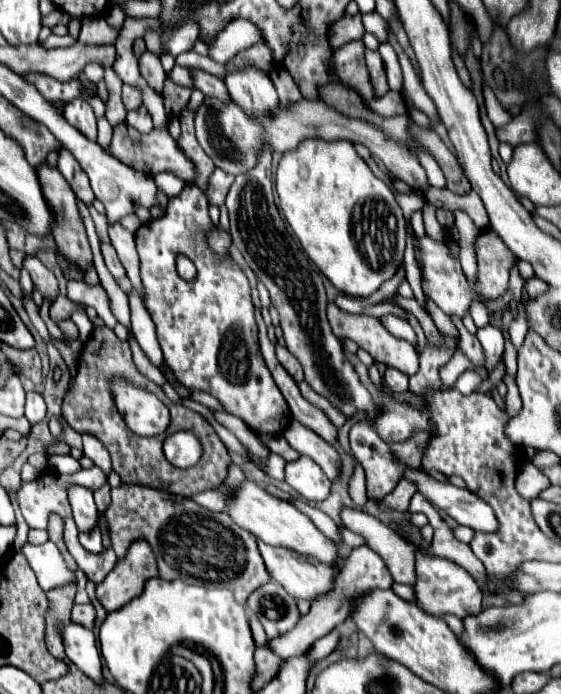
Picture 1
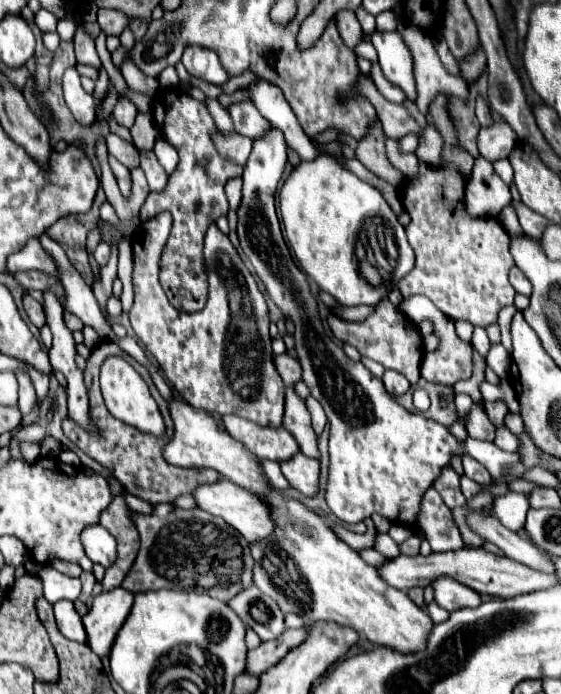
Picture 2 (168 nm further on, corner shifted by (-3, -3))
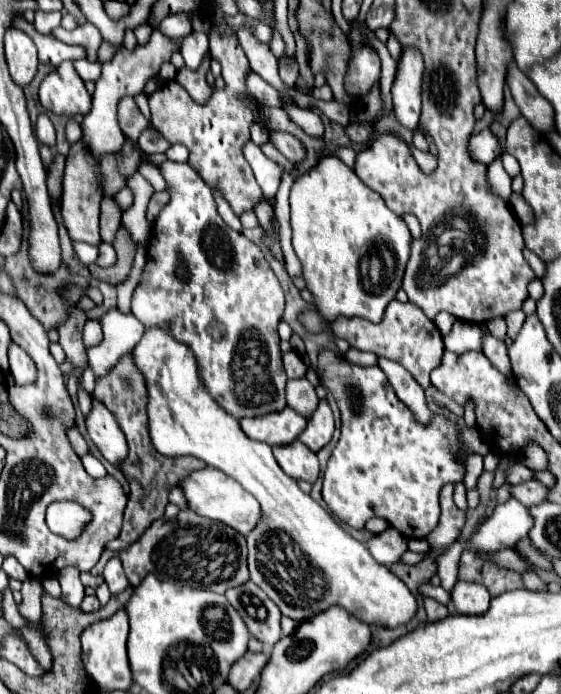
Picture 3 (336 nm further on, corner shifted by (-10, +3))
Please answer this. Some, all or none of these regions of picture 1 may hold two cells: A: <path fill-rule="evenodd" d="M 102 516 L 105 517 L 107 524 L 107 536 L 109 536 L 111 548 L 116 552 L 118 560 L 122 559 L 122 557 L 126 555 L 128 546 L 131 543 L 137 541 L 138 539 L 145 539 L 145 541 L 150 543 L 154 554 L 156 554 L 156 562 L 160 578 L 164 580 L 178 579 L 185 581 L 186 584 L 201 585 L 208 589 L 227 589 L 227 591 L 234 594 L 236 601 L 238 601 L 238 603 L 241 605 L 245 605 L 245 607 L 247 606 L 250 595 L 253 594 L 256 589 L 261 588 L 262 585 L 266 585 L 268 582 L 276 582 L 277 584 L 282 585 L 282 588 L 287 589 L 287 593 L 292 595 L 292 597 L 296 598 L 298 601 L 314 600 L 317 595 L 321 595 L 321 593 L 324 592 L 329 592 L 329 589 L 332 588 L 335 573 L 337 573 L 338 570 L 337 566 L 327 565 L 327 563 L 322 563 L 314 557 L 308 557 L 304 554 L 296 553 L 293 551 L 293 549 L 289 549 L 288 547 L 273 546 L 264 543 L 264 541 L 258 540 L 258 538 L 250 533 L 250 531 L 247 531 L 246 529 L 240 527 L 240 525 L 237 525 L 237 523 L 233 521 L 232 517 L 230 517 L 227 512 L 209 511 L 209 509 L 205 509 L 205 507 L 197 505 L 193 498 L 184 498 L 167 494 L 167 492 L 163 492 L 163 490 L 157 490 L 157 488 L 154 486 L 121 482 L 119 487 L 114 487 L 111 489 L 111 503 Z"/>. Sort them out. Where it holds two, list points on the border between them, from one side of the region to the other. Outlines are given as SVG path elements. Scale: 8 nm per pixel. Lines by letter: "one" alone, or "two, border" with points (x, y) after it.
A: two, border (259, 540), (256, 543), (257, 548), (269, 571), (271, 581)

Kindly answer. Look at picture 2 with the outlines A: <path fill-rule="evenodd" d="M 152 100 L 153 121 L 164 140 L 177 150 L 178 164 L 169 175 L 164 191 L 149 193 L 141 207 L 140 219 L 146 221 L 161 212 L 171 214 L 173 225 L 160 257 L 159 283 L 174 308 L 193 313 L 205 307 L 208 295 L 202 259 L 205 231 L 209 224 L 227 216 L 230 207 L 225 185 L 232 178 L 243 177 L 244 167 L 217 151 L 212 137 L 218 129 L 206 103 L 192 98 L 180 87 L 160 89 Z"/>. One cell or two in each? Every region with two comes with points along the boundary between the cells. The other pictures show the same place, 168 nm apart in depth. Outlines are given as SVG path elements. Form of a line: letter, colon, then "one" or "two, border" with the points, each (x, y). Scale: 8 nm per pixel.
A: one

